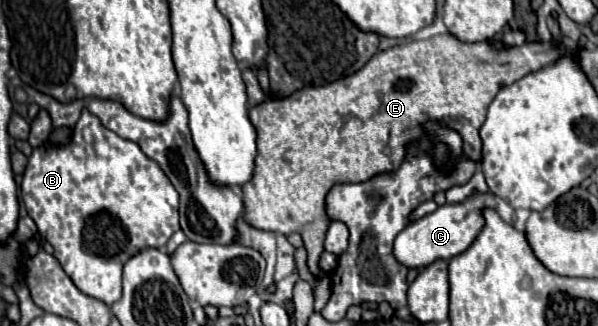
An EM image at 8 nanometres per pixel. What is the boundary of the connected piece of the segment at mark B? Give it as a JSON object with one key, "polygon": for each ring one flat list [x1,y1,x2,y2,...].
{"polygon":[[83,110,65,146,47,142,33,150,23,174,21,192,41,238,53,246,53,256,73,284,83,294,103,300,109,306,121,298,123,264,139,250,163,248,171,234,179,230,179,194,159,164,147,158,135,142,105,128,99,118,87,110]]}

